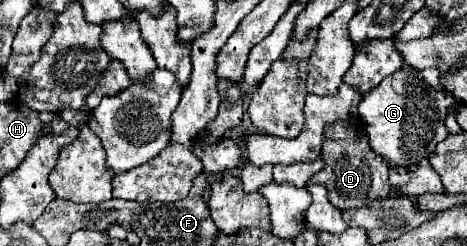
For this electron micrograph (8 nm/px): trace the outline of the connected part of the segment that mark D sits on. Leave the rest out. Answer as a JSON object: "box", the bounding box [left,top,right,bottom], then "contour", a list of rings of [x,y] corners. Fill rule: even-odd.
{"box":[308,124,392,210],"contour":[[[332,124],[328,132],[324,132],[324,152],[320,158],[324,160],[324,168],[314,174],[308,182],[310,184],[322,184],[328,190],[328,200],[332,206],[340,210],[352,210],[362,208],[378,198],[384,198],[392,192],[388,184],[388,164],[380,160],[370,148],[368,148],[368,136],[362,126],[358,124]]]}

